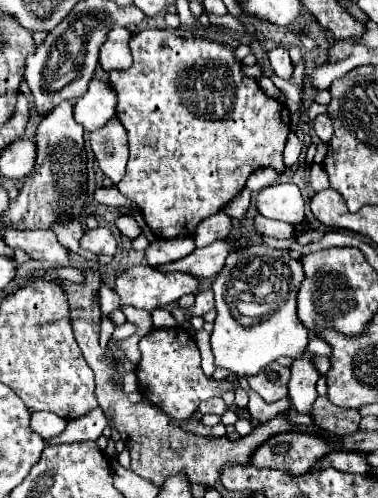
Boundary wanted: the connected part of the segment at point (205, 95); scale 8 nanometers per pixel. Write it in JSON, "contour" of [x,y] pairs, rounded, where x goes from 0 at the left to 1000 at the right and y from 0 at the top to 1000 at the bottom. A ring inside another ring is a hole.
{"contour":[[[407,56],[407,60],[376,60],[365,68],[354,68],[344,80],[344,100],[354,112],[354,129],[339,141],[302,141],[291,149],[291,173],[302,177],[302,185],[312,193],[307,233],[328,249],[328,257],[339,265],[339,289],[344,289],[344,317],[339,317],[333,349],[328,349],[323,365],[312,369],[312,382],[323,386],[323,394],[333,394],[344,406],[354,406],[365,414],[365,422],[376,426],[376,434],[407,474],[418,474],[418,478],[508,474],[519,466],[519,454],[540,438],[593,422],[635,390],[635,382],[646,378],[646,369],[667,345],[677,345],[683,337],[725,337],[735,349],[757,345],[751,289],[757,289],[762,265],[767,265],[767,225],[757,213],[741,213],[741,205],[730,205],[730,197],[704,193],[672,157],[656,157],[640,149],[635,129],[619,120],[614,96],[561,84],[561,80],[545,80],[545,76],[481,80],[444,60]]]}

